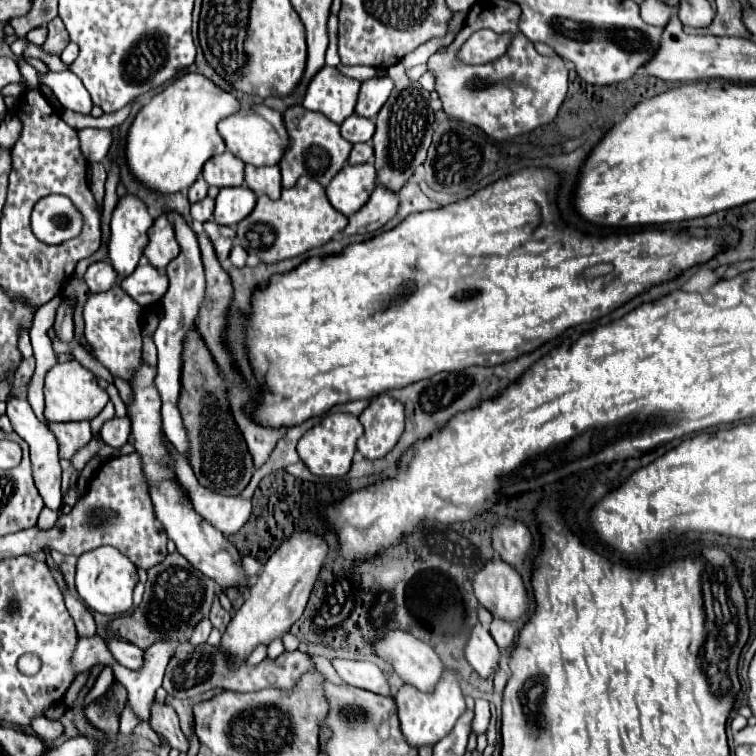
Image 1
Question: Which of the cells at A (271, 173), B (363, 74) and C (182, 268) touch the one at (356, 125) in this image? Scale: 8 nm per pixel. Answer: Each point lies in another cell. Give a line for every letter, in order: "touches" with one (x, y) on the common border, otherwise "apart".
A: apart
B: apart
C: apart

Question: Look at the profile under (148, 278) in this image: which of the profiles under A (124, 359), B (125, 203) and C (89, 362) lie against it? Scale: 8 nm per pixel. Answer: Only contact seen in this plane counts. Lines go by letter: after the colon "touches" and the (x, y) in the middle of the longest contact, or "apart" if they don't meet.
A: touches (129, 296)
B: touches (128, 274)
C: apart

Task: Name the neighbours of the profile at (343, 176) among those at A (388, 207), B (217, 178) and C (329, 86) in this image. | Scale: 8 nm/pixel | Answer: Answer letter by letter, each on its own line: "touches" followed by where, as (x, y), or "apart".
A: touches (364, 203)
B: apart
C: apart

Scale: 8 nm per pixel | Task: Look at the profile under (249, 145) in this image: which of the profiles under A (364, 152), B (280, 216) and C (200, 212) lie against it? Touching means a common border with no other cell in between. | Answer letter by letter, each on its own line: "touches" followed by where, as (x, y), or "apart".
A: apart
B: apart
C: apart

